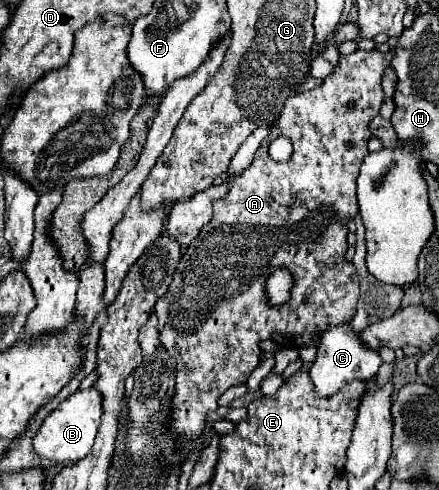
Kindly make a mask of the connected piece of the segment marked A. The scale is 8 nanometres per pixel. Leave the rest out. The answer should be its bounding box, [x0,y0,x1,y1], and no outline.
[155,51,393,445]

